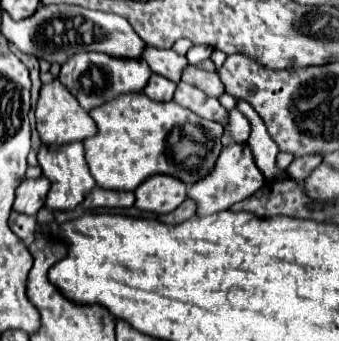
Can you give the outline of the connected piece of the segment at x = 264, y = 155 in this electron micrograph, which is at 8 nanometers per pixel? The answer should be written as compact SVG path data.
M236 99L236 109L248 117L248 121L252 123L252 133L248 139L248 145L254 153L254 161L258 165L258 169L264 173L264 177L268 181L284 181L288 179L286 171L276 167L276 155L278 155L278 147L276 143L270 139L270 135L264 129L264 123L260 119L260 115L244 101L244 99Z

